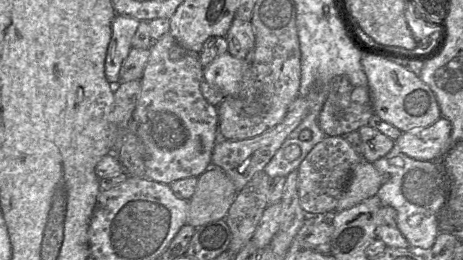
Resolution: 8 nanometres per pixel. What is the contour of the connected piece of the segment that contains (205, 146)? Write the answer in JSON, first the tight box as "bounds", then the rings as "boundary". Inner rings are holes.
{"bounds":[131,32,218,184],"boundary":[[[170,32],[153,41],[149,51],[140,79],[140,94],[131,118],[133,129],[145,151],[145,177],[164,184],[189,177],[198,178],[212,166],[212,152],[218,141],[217,107],[209,104],[200,90],[204,74],[200,54],[181,46]]]}

